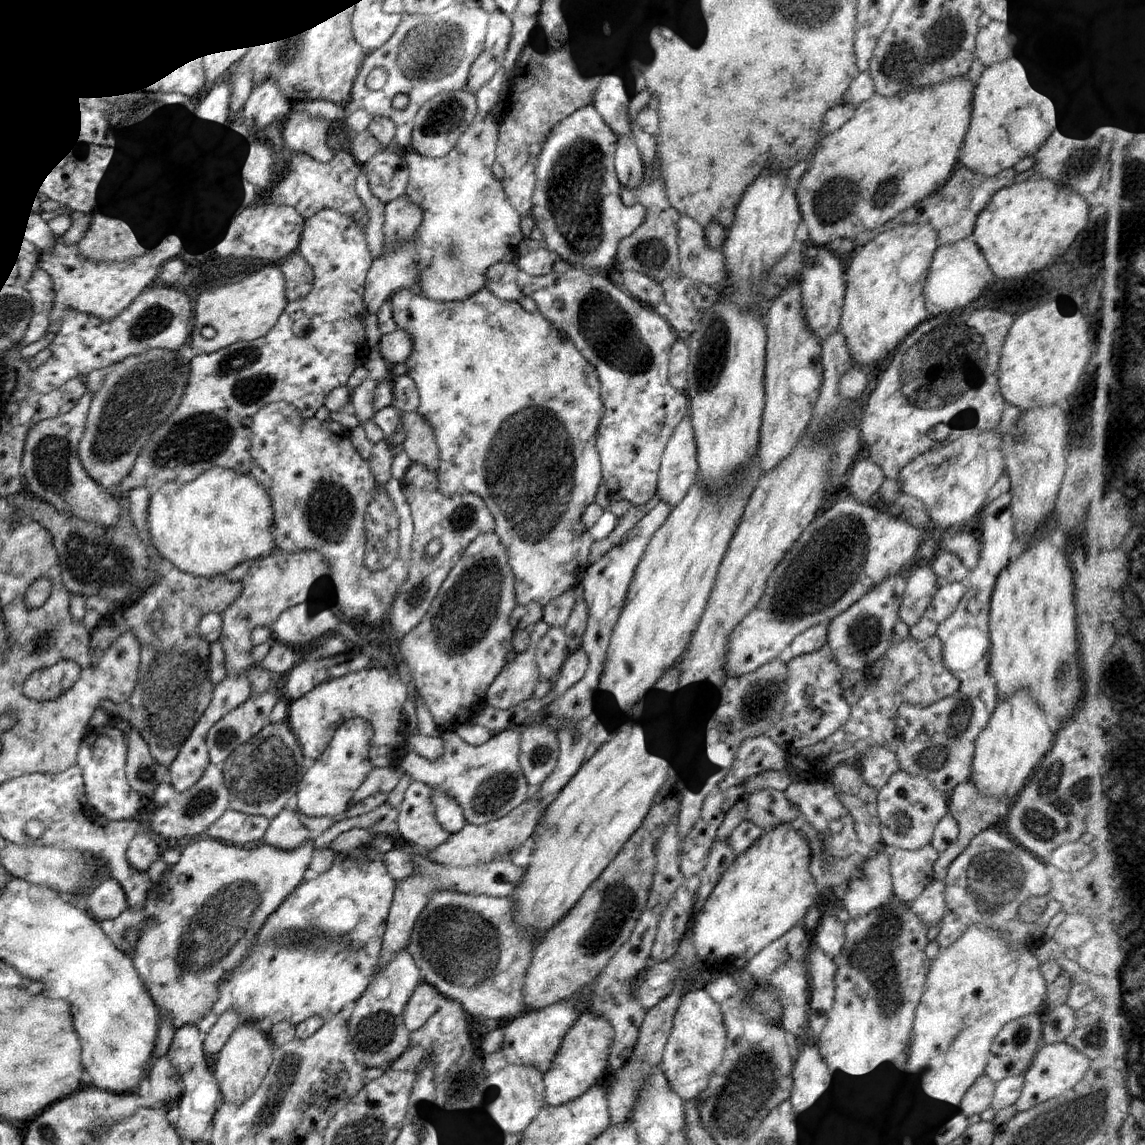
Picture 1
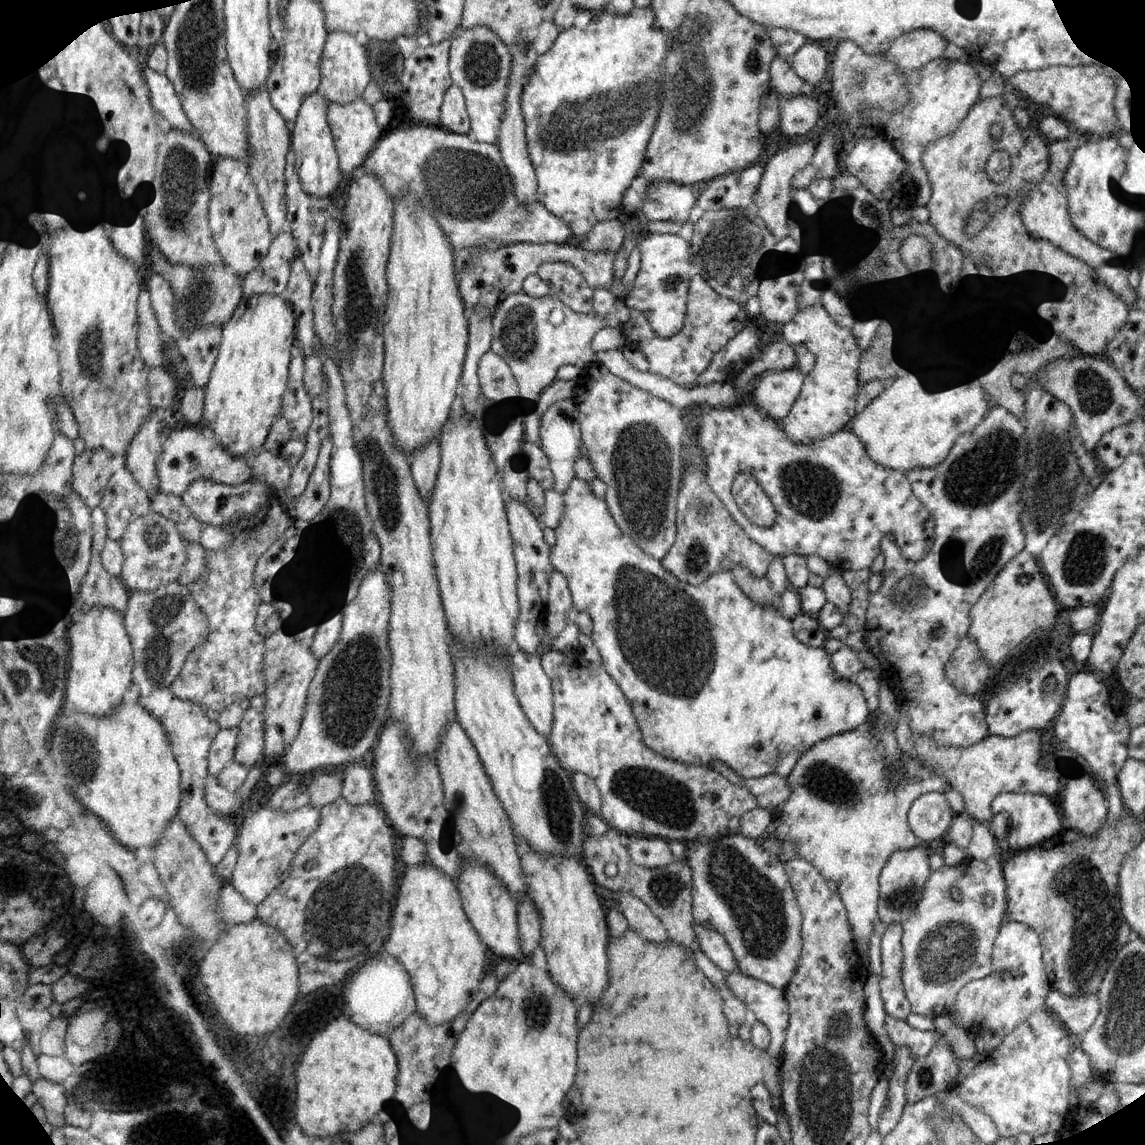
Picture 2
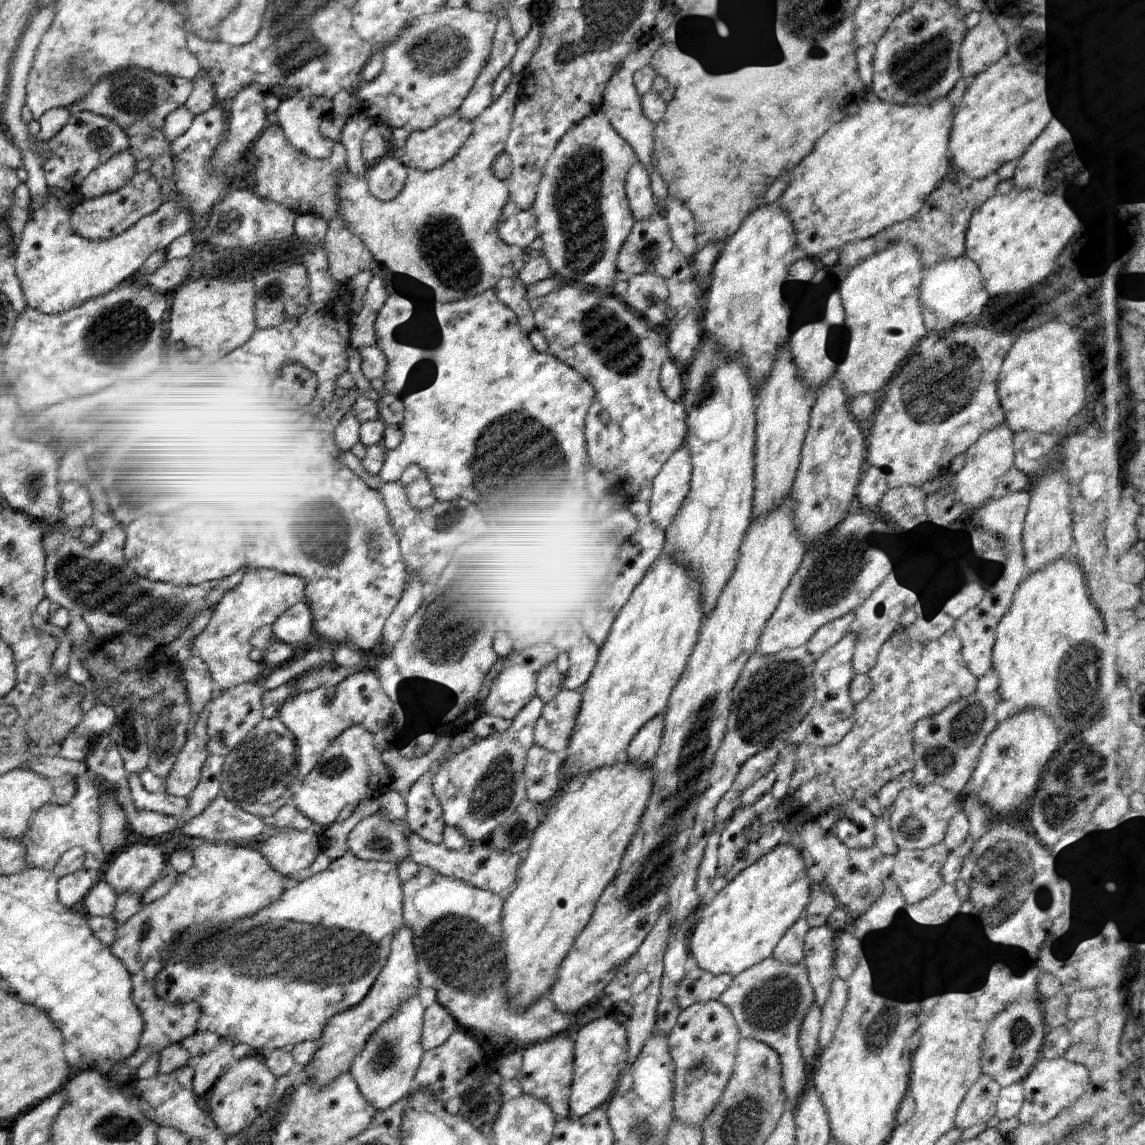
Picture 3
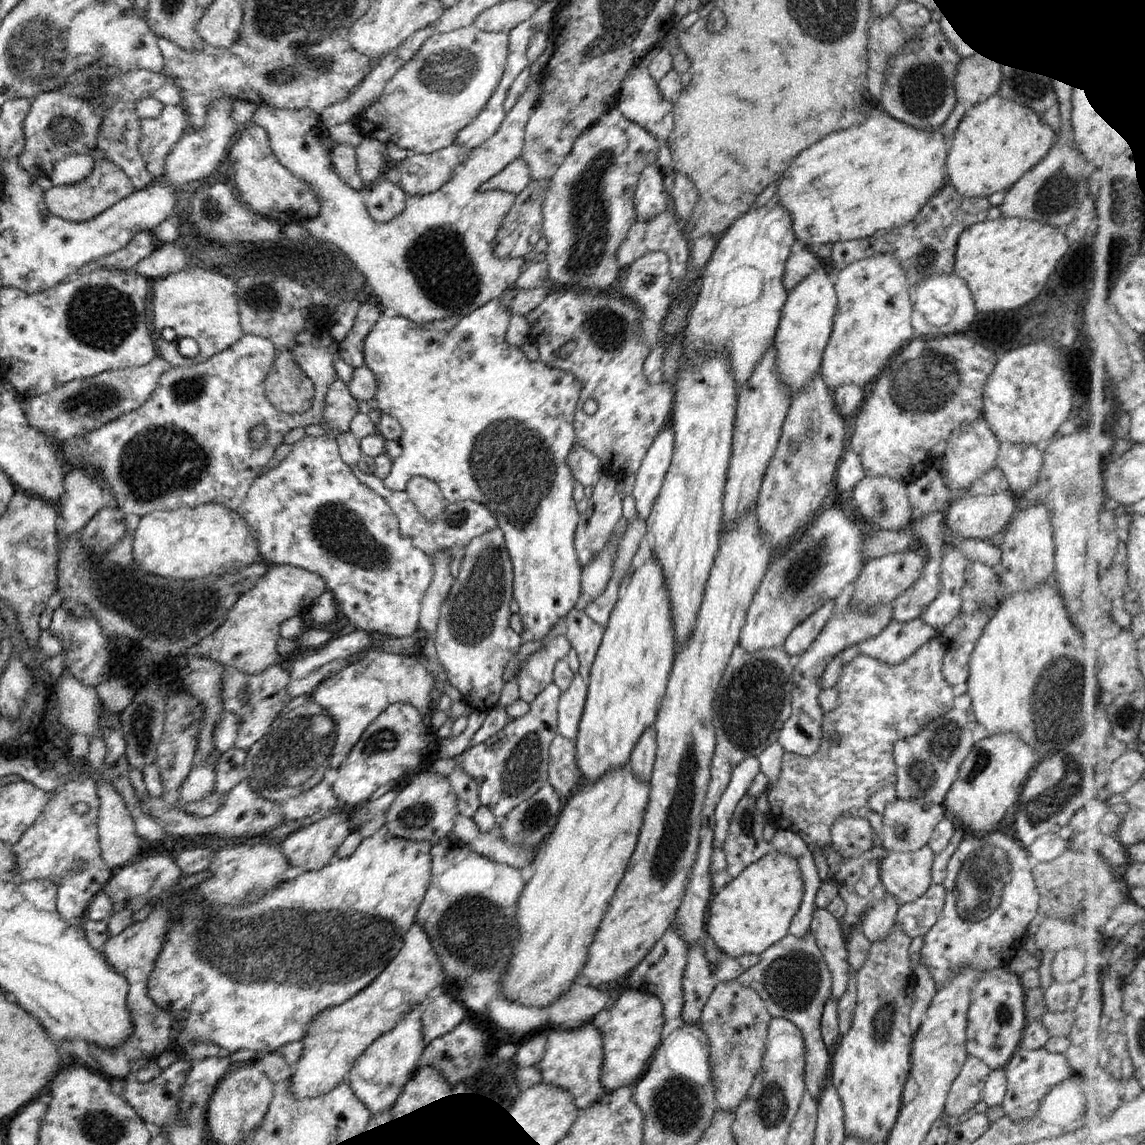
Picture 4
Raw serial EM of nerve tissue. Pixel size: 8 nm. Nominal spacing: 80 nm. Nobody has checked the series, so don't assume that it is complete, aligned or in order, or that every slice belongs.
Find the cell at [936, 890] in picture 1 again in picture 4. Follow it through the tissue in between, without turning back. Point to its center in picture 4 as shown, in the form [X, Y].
[926, 912]

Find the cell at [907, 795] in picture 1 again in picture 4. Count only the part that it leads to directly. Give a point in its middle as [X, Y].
[907, 825]

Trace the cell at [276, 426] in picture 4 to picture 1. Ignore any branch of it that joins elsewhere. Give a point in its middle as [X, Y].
[319, 340]

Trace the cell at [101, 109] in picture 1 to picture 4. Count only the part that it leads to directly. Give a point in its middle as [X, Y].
[115, 92]

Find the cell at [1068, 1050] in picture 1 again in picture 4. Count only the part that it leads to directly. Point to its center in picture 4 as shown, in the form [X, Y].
[1029, 1075]

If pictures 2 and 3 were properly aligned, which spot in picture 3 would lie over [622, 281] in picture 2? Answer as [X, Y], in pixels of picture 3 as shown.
[372, 792]

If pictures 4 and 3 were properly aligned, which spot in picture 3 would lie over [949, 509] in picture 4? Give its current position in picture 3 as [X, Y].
[970, 510]

